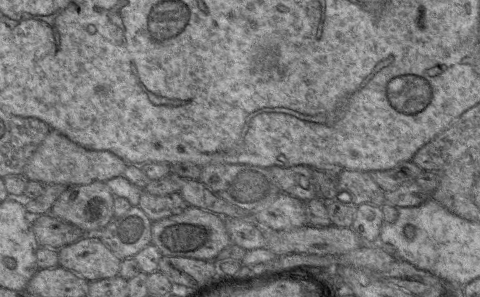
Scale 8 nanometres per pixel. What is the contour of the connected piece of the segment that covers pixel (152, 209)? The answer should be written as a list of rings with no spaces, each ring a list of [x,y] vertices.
[[[142,189],[138,206],[152,222],[155,222],[182,213],[188,204],[179,192],[155,196]]]

